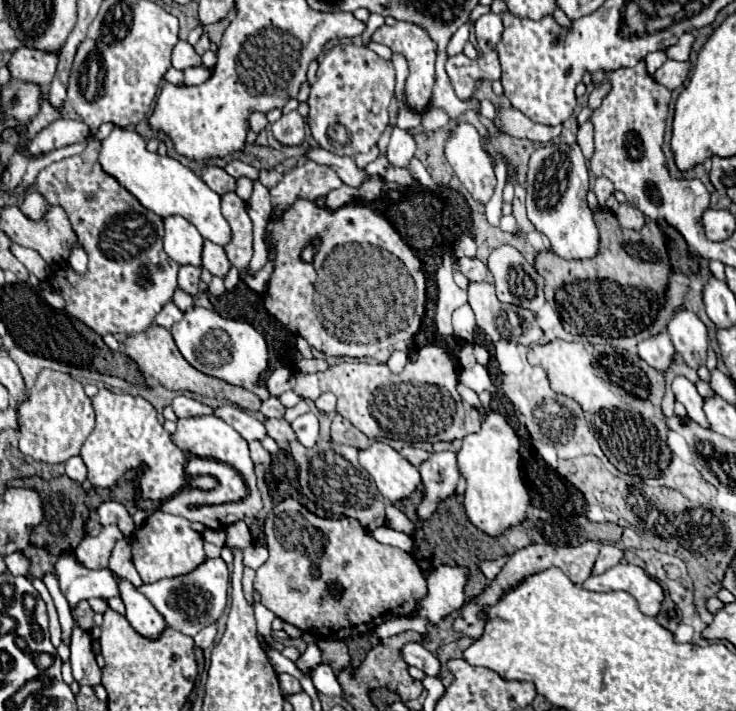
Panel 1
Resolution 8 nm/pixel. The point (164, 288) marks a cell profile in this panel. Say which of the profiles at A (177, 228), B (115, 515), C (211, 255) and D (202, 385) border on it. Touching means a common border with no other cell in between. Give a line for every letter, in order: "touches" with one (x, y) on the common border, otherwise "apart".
A: touches (163, 248)
B: apart
C: apart
D: touches (140, 331)

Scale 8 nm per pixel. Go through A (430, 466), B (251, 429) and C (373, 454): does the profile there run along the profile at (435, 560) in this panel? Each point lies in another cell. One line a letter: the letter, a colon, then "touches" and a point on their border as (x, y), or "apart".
A: touches (436, 507)
B: apart
C: touches (406, 496)

